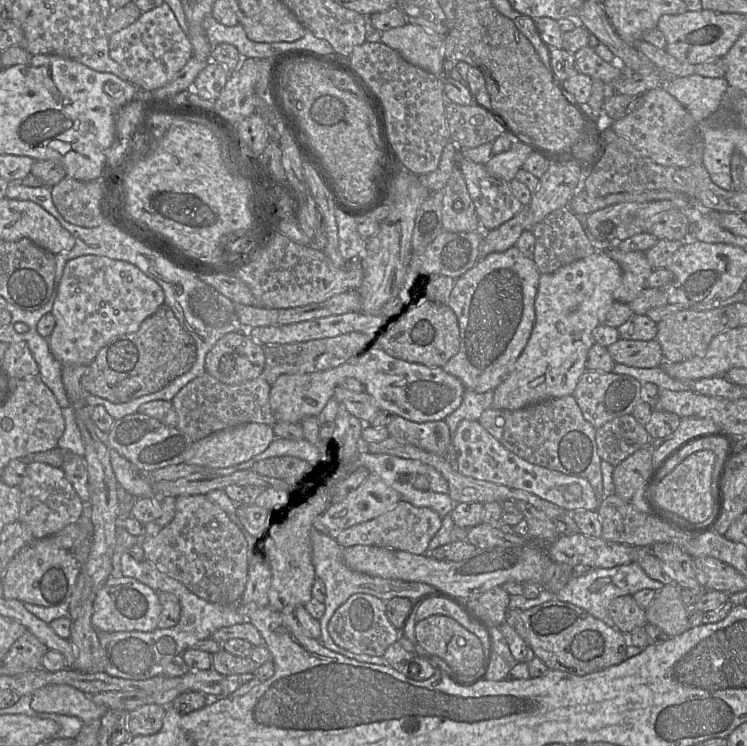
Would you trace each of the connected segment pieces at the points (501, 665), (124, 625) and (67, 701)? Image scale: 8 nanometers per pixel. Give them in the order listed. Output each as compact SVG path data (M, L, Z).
M498 627L489 628L488 635L491 639L491 655L484 679L490 681L504 680L517 661L512 656L508 643Z
M109 577L96 592L91 624L97 631L151 632L157 628L161 605L156 591L130 577Z
M51 684L37 689L31 696L30 706L36 712L75 716L84 724L100 720L108 709L67 684Z

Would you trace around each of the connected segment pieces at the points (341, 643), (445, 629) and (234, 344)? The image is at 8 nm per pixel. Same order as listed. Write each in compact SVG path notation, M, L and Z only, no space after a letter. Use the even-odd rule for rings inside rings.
M354 594L340 605L328 623L328 632L337 646L354 654L383 656L387 648L400 637L386 616L386 602L369 595Z
M430 616L415 626L415 636L419 645L433 654L437 668L452 679L470 681L481 675L484 663L484 650L480 639L466 630L454 619L446 616Z
M243 330L224 335L205 357L206 372L228 385L258 377L264 365L264 347Z

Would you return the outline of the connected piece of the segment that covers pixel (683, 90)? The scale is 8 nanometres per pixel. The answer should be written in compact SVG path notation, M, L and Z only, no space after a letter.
M695 73L683 77L664 74L661 87L676 98L697 122L716 113L730 89L724 77L710 78Z

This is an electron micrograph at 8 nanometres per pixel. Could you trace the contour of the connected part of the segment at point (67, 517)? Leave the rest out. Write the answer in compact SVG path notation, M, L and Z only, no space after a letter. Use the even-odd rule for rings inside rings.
M41 462L28 463L18 485L20 492L18 521L30 529L34 539L43 539L62 530L80 518L84 503L61 468Z

